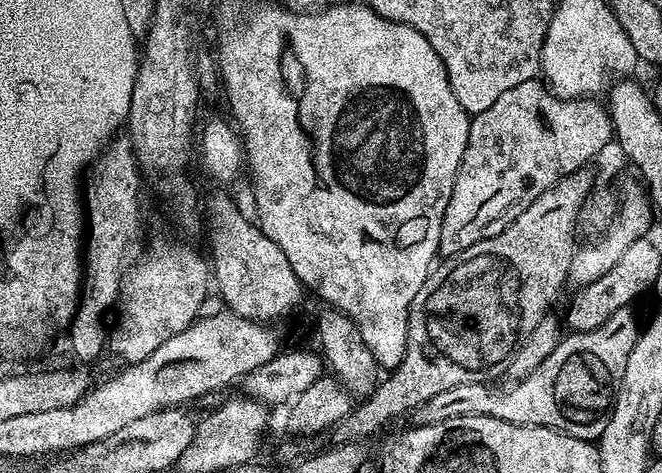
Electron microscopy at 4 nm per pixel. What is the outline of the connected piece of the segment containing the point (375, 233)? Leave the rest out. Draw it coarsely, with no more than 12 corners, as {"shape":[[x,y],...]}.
{"shape":[[314,10],[260,229],[400,365],[470,113],[418,30]]}

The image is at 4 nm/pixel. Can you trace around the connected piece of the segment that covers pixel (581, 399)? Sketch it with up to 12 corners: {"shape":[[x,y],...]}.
{"shape":[[642,329],[572,332],[509,388],[454,386],[435,422],[493,416],[599,441]]}

